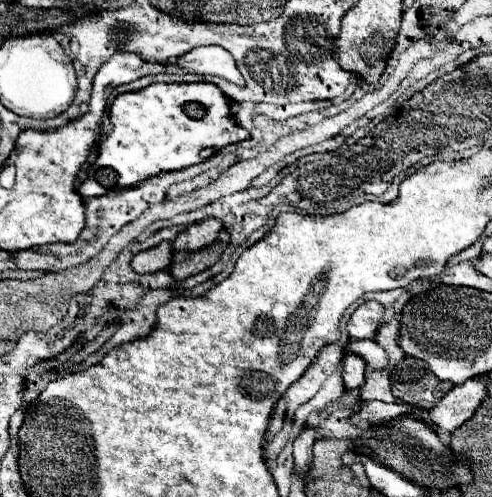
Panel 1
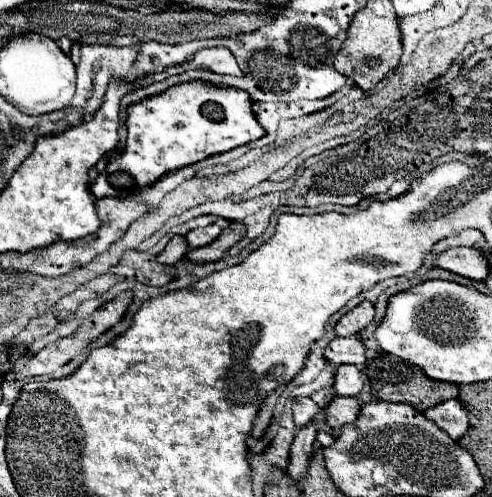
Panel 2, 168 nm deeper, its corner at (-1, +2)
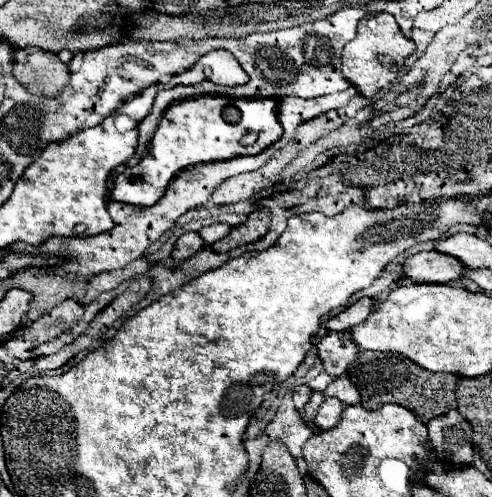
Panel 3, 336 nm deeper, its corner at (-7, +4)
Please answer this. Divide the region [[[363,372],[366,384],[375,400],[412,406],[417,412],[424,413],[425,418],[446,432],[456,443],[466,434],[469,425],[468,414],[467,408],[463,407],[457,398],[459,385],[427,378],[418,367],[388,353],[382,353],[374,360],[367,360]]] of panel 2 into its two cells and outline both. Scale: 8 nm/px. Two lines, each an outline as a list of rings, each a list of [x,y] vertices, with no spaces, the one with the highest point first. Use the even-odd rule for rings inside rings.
[[[382,353],[374,360],[367,360],[363,372],[375,400],[410,405],[419,413],[425,413],[433,406],[442,405],[442,402],[456,399],[459,393],[459,385],[427,378],[418,367],[388,353]]]
[[[457,397],[426,410],[424,416],[456,443],[466,434],[469,425],[467,408],[463,407]]]

